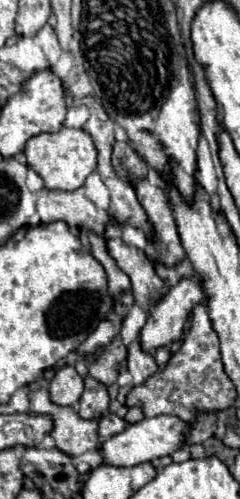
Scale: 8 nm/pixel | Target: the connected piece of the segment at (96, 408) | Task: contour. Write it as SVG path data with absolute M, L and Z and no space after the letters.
M87 376L85 378L85 392L83 392L79 404L81 404L79 416L83 420L99 420L101 416L105 416L109 412L107 388L101 382L97 382L95 378Z

